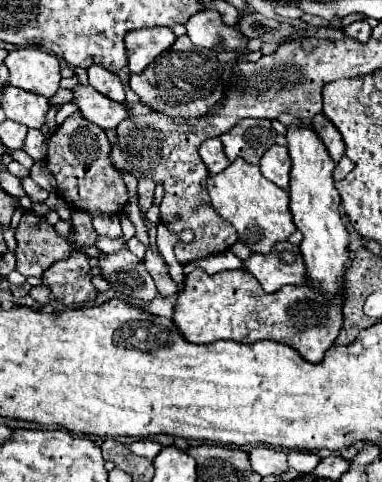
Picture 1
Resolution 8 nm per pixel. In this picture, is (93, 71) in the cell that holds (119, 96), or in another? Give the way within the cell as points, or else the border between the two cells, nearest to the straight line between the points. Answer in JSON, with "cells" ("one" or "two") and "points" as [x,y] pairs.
{"cells":"one","points":[[110,81]]}

